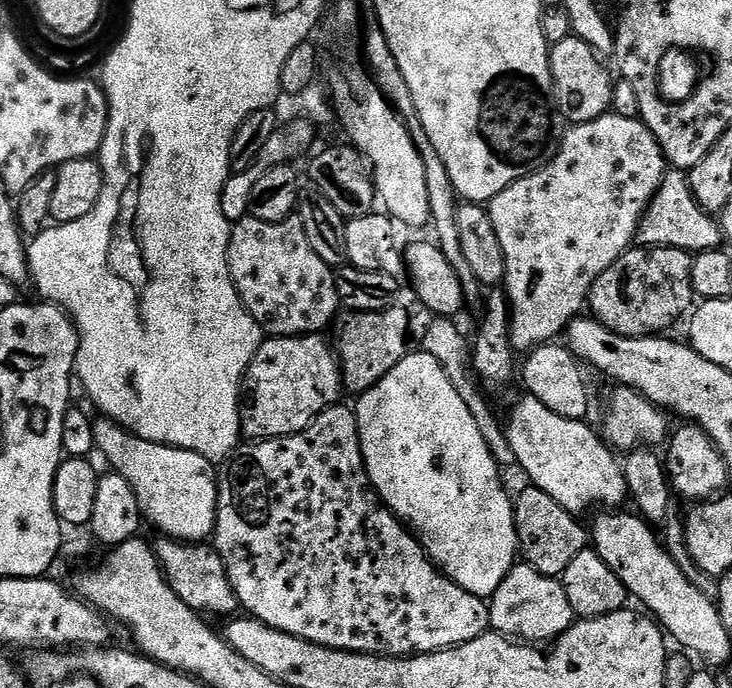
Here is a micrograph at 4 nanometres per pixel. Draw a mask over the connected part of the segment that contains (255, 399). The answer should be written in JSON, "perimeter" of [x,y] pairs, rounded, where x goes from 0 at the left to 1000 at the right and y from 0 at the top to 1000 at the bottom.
{"perimeter":[[[437,485],[425,488],[374,488],[362,493],[347,515],[328,557],[328,626],[339,642],[373,640],[387,634],[400,634],[418,625],[426,612],[449,590],[466,586],[467,548],[464,525],[455,501],[443,496]]]}

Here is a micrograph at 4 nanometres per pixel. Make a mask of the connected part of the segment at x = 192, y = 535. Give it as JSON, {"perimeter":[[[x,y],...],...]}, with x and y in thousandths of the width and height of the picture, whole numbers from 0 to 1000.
{"perimeter":[[[146,608],[130,612],[128,642],[131,657],[142,661],[149,674],[146,679],[178,701],[178,712],[183,712],[183,724],[189,724],[195,754],[201,760],[204,756],[219,776],[253,788],[279,788],[291,778],[298,714],[291,670],[245,648],[189,637],[157,610]]]}

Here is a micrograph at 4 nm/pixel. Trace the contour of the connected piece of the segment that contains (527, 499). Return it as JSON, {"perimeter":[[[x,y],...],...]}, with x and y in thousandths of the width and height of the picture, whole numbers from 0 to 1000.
{"perimeter":[[[725,706],[712,708],[702,721],[702,759],[705,760],[708,802],[714,818],[747,837],[769,839],[773,823],[779,823],[779,817],[784,817],[784,811],[790,811],[790,805],[795,805],[795,799],[806,791],[806,779],[799,763],[796,767],[787,756],[791,754],[768,735],[762,735],[762,730],[751,724],[751,718]]]}

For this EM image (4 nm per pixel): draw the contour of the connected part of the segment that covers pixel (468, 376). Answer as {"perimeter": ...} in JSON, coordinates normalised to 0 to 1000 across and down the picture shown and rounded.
{"perimeter":[[[617,462],[592,464],[587,480],[582,480],[582,491],[577,501],[577,510],[598,520],[604,538],[609,538],[609,549],[615,549],[615,557],[620,560],[620,567],[626,567],[631,584],[637,584],[642,602],[648,602],[648,613],[653,618],[653,626],[658,629],[658,637],[664,637],[664,648],[669,648],[669,660],[678,667],[678,674],[686,688],[690,709],[695,712],[709,711],[723,702],[721,690],[713,683],[708,666],[702,666],[702,654],[697,654],[694,629],[690,618],[678,608],[671,590],[661,583],[654,564],[645,555],[646,545],[642,542],[642,500],[628,484],[624,467]]]}

